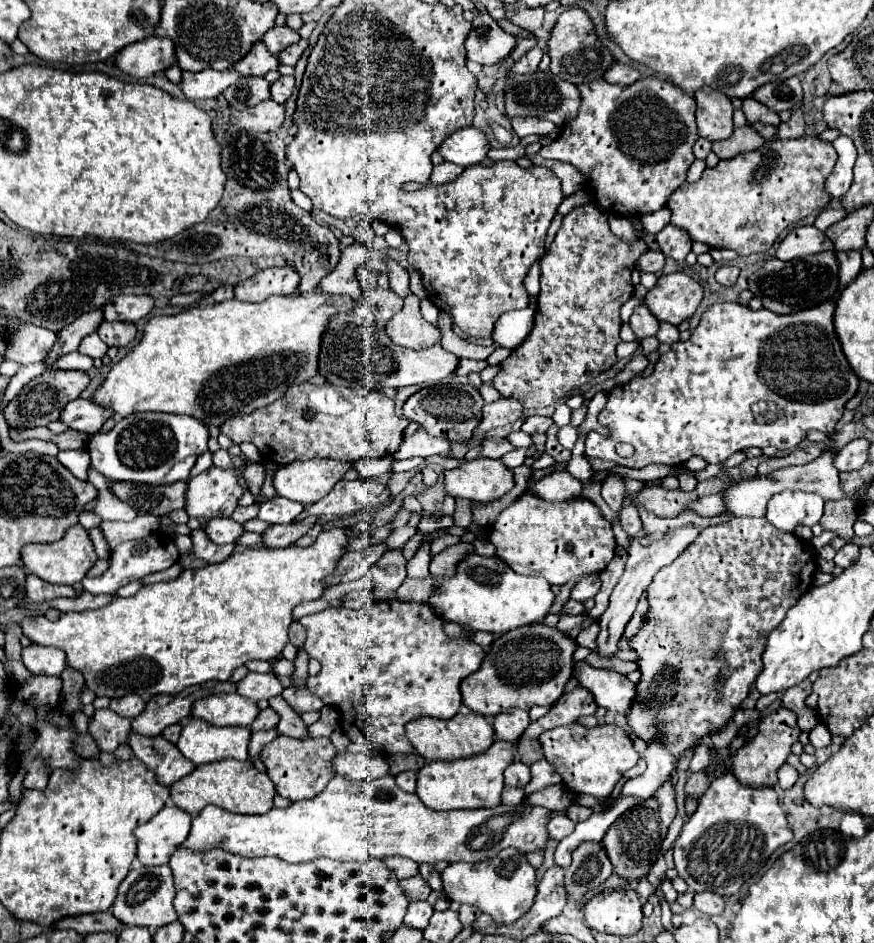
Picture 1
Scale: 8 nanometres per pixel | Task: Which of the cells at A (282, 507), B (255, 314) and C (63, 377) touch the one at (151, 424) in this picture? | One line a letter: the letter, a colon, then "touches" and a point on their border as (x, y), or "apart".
A: apart
B: touches (167, 413)
C: apart

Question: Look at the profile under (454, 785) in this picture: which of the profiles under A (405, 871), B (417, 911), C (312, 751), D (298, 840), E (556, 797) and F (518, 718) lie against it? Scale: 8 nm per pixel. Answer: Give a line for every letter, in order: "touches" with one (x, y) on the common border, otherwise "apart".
A: apart
B: apart
C: apart
D: touches (452, 809)
E: apart
F: touches (505, 740)

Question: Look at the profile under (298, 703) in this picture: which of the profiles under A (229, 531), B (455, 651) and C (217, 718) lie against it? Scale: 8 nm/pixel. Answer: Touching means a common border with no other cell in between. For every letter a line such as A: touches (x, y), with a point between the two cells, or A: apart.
A: apart
B: touches (315, 695)
C: apart

